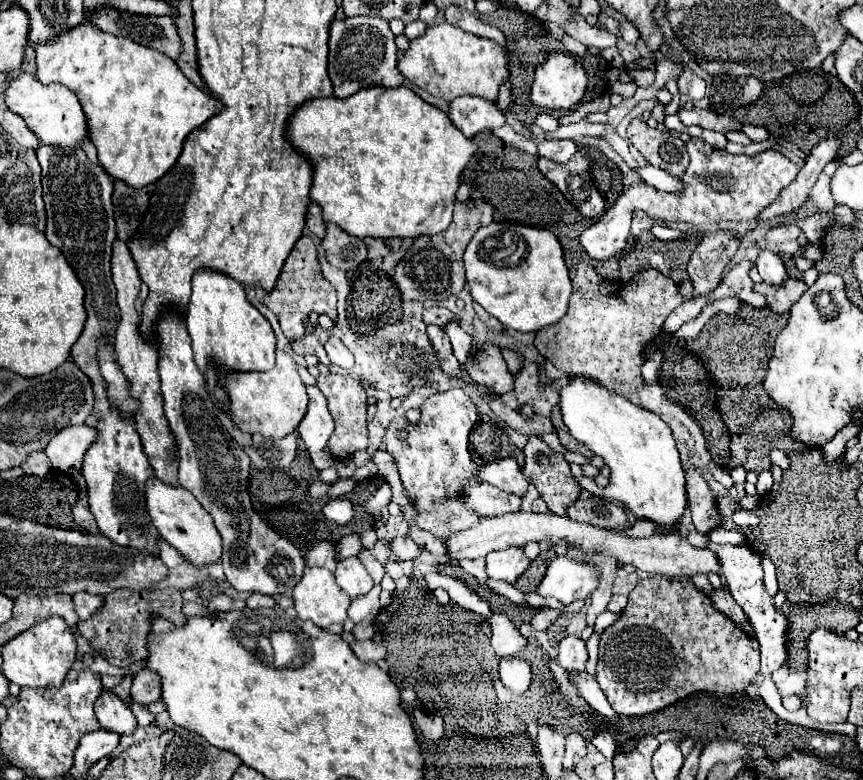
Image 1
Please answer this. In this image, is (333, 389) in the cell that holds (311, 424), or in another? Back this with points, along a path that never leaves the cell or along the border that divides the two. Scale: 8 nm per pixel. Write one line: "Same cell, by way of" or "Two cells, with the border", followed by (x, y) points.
Two cells, with the border (316, 385), (325, 395), (329, 412), (334, 420), (334, 432), (329, 438), (324, 451), (338, 461)

